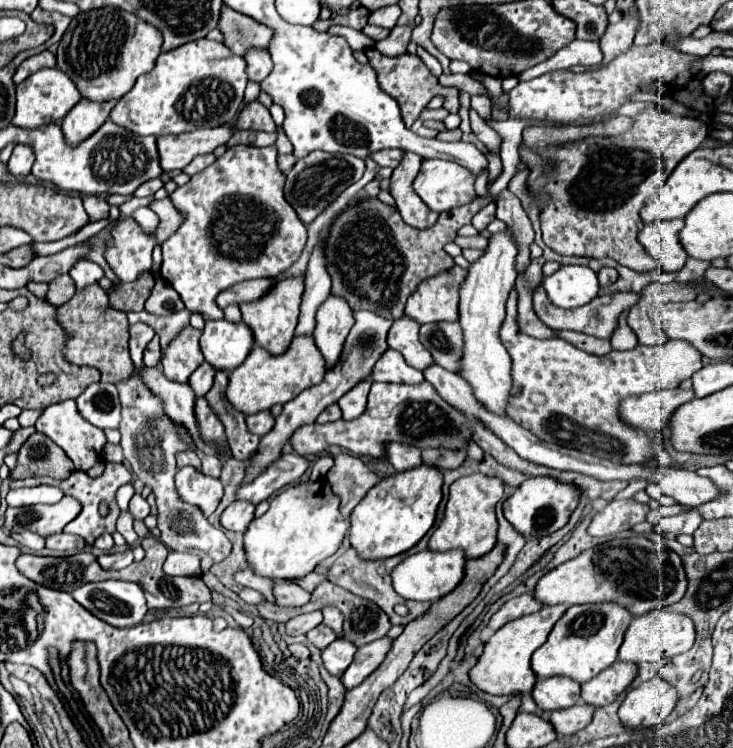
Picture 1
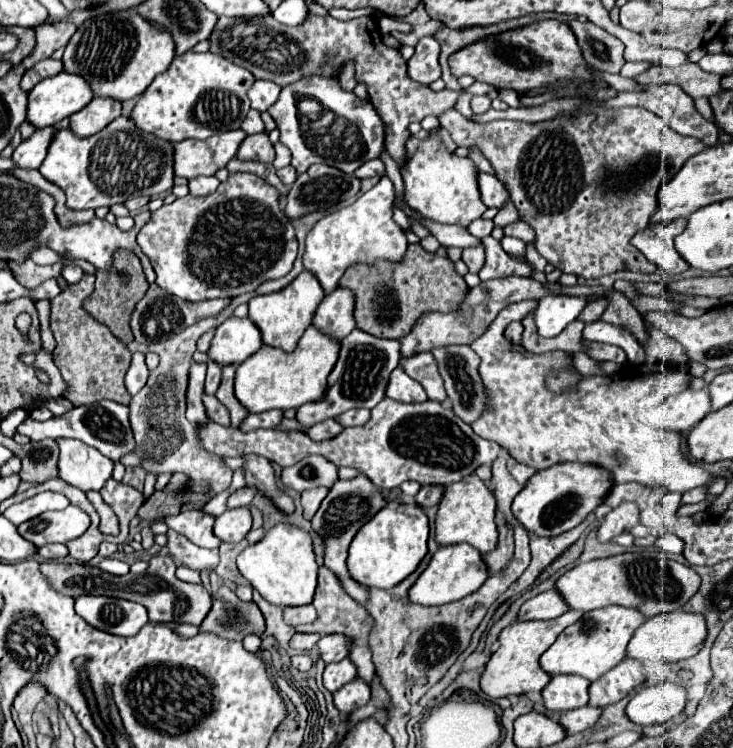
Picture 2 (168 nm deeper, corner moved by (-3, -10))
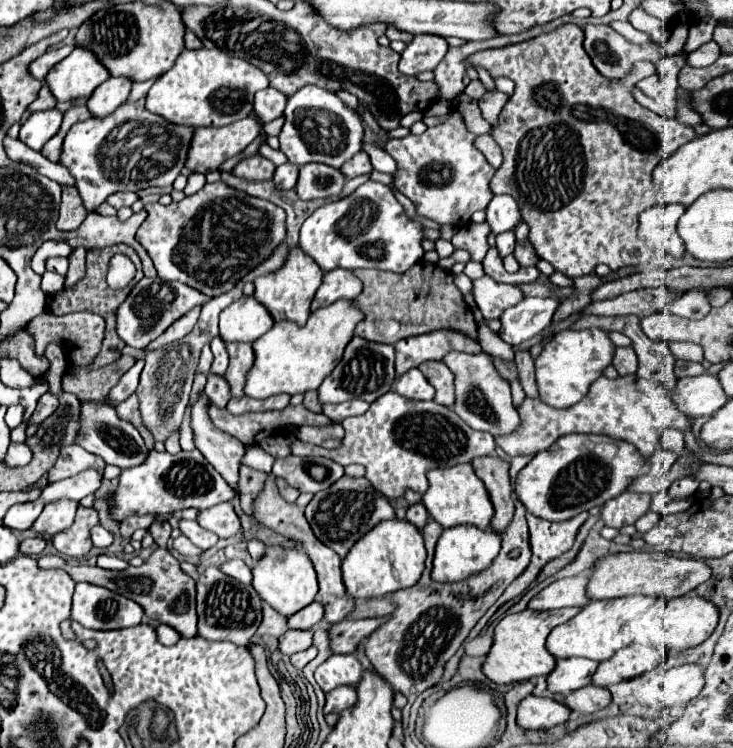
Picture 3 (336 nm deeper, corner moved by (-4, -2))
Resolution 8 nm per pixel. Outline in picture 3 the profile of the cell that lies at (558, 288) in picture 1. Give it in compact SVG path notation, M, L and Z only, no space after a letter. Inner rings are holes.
M526 297L500 317L502 327L498 335L510 345L520 345L546 329L558 307L558 299Z

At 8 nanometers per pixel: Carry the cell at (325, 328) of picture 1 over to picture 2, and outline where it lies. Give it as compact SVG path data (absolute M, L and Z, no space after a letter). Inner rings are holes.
M337 287L333 293L325 295L315 311L313 323L321 327L323 333L333 335L335 339L343 339L353 331L353 307L355 295L345 287Z

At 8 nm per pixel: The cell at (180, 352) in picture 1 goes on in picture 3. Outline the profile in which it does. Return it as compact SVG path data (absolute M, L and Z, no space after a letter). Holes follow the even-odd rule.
M200 391L198 401L192 405L192 413L190 413L190 427L194 431L196 449L208 459L208 463L214 465L214 469L236 491L238 467L246 447L236 437L216 429L206 407L210 407L210 401L206 399L206 393Z

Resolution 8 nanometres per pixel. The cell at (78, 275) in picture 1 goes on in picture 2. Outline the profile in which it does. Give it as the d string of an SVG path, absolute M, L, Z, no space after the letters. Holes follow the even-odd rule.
M65 265L61 269L61 277L67 281L67 283L77 283L77 279L81 279L83 275L83 269L77 267L77 265Z

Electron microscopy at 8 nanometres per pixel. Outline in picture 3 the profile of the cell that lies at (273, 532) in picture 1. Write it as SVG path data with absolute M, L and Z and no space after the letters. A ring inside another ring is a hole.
M274 543L268 545L264 555L256 561L254 569L254 589L256 593L270 605L274 607L278 613L290 617L296 611L300 611L302 607L310 605L318 593L318 583L316 583L316 571L314 565L310 563L310 557L296 549L296 547L284 547L282 543Z

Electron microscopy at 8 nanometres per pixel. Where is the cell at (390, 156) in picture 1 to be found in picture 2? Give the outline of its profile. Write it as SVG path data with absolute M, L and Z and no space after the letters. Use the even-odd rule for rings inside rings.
M373 159L373 161L367 161L363 163L355 173L353 173L357 179L365 179L365 177L375 177L375 175L385 175L385 165L381 159Z

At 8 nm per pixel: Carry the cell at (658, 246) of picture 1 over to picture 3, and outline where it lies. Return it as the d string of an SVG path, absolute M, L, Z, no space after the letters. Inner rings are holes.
M654 205L640 215L638 237L650 247L660 247L672 257L684 257L686 249L676 233L676 223L684 215L682 205Z

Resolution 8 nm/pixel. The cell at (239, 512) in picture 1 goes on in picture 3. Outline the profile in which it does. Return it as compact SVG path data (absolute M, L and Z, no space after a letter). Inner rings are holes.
M232 501L228 503L220 503L220 505L214 505L210 509L204 509L198 513L198 523L216 533L218 537L234 537L238 531L240 531L240 517L236 515L234 511L234 505Z

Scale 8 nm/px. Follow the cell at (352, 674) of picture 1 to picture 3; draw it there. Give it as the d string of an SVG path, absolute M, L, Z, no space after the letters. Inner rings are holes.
M356 685L354 687L336 687L334 691L326 693L326 707L324 713L342 713L344 709L350 709L358 701Z

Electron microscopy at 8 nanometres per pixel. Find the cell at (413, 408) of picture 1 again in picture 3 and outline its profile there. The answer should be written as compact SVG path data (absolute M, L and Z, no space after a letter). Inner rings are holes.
M418 369L400 375L394 383L394 391L378 397L364 415L348 417L342 421L342 427L346 429L342 447L324 449L296 439L290 445L292 455L322 455L344 467L350 463L360 463L366 467L366 479L388 499L404 495L406 489L424 493L428 487L426 473L430 469L454 467L460 463L472 463L476 457L496 455L494 437L490 433L468 427L452 407L440 405L436 401L408 399L434 399L434 387Z

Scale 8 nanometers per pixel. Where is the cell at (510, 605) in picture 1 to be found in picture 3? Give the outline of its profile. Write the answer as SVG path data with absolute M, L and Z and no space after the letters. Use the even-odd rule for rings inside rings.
M588 575L566 577L550 583L544 587L536 597L530 599L528 607L534 611L548 611L548 609L562 609L562 607L584 607L590 603L586 595Z

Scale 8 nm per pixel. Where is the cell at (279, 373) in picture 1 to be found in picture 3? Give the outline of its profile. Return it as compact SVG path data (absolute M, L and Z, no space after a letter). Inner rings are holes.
M336 301L328 307L316 309L304 327L294 327L294 323L274 323L274 327L252 343L254 347L254 367L246 373L244 393L252 399L266 399L272 395L306 393L320 387L324 377L342 359L344 347L354 335L356 323L364 315L352 305L352 301Z

